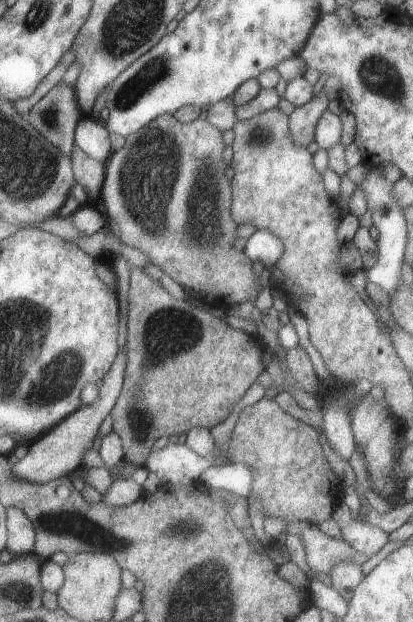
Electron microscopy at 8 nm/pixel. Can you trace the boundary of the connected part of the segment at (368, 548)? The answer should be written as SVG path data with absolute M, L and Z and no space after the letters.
M357 519L343 526L343 539L355 551L365 555L377 555L388 543L389 534L380 527L364 523Z

